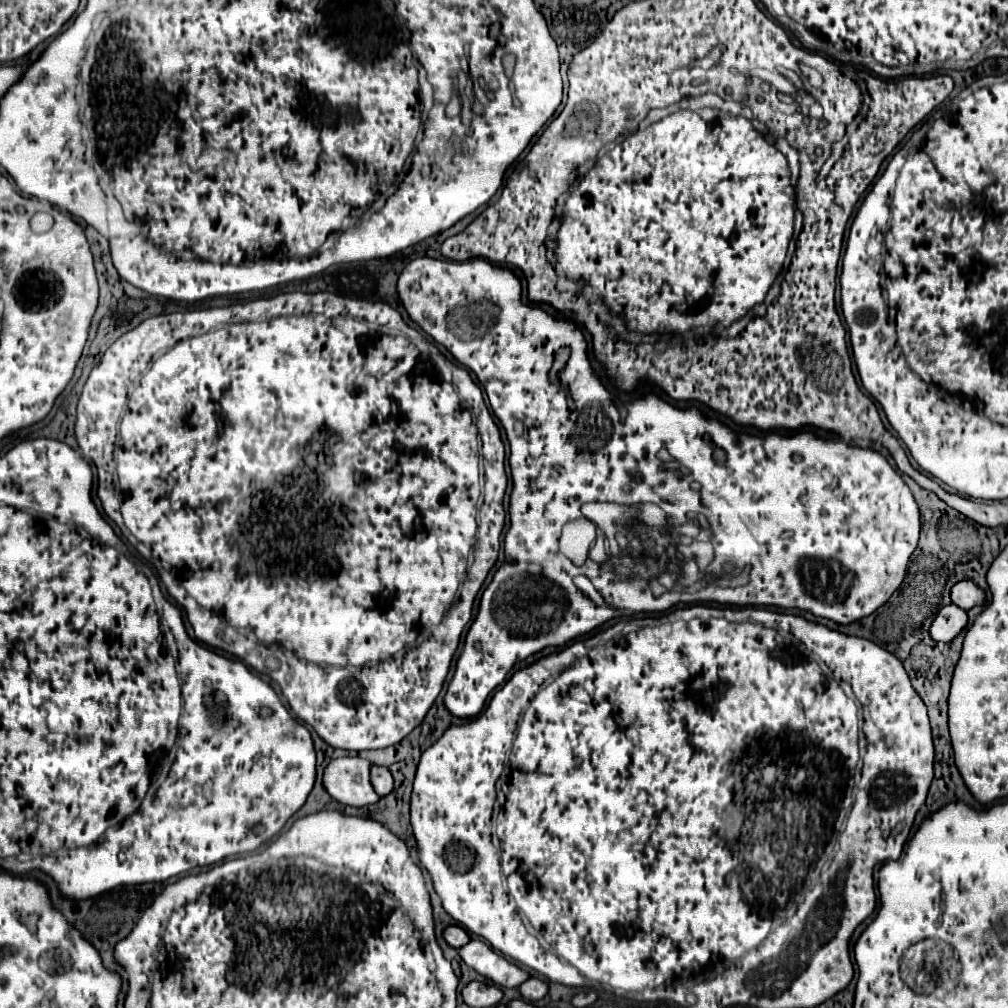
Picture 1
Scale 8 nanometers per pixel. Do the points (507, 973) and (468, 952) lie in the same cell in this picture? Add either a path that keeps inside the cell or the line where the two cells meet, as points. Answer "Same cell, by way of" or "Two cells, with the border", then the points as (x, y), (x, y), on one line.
Same cell, by way of (481, 959)

